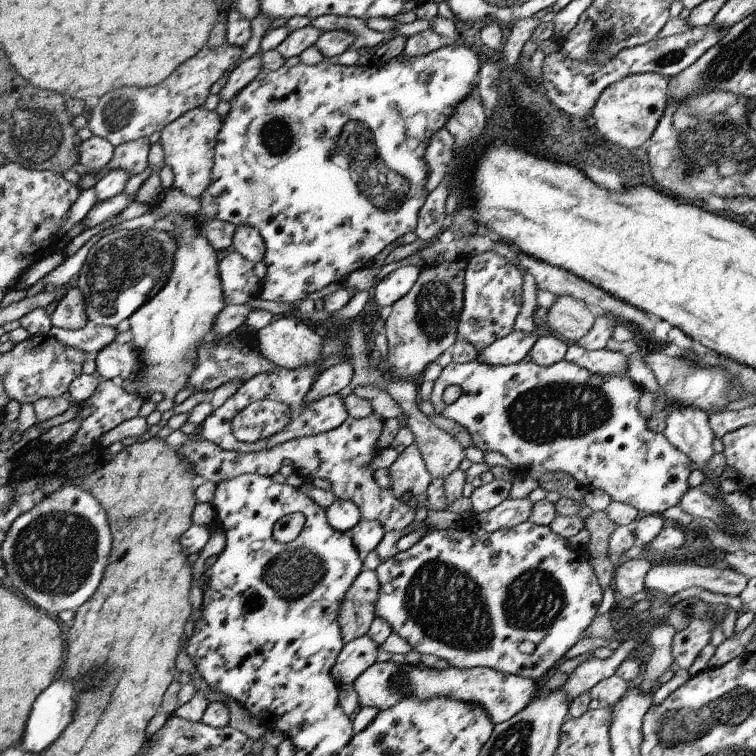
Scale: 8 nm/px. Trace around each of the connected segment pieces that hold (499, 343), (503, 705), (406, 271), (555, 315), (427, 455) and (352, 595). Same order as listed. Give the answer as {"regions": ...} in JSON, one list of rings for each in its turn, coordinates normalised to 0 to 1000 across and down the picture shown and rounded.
{"regions":[[[[679,437],[672,444],[655,451],[638,462],[634,472],[646,483],[676,483],[687,480],[700,468],[713,444],[708,438],[694,440],[689,437]]],[[[519,873],[495,877],[467,903],[475,926],[475,935],[492,935],[507,940],[538,921],[560,926],[598,922],[604,927],[635,933],[647,944],[653,959],[665,956],[685,944],[697,931],[701,931],[701,927],[713,915],[712,899],[673,893],[652,884],[610,885],[594,882],[590,886],[577,886],[558,877],[538,880]]],[[[538,349],[500,370],[495,378],[495,399],[499,399],[503,406],[520,403],[542,386],[545,377],[554,369],[556,358],[556,353],[549,349]]],[[[741,390],[725,409],[720,427],[739,448],[759,455],[784,433],[786,425],[783,413],[771,397]]],[[[554,541],[541,550],[538,561],[573,634],[587,635],[608,616],[615,593],[598,575],[577,565]]],[[[480,753],[458,782],[447,813],[456,852],[487,839],[489,827],[497,817],[495,808],[501,778],[497,755]]]]}

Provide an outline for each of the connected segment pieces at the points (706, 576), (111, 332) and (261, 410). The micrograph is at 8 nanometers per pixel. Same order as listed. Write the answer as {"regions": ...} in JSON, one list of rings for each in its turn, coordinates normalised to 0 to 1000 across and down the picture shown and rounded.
{"regions":[[[[865,747],[854,761],[853,778],[886,788],[913,775],[926,775],[947,786],[978,788],[991,765],[955,747]]],[[[119,427],[101,437],[67,433],[63,442],[78,450],[83,456],[110,463],[116,470],[124,470],[151,452],[157,440],[151,433]]],[[[347,528],[332,532],[306,556],[307,574],[321,586],[335,586],[373,569],[382,560],[378,533]]]]}

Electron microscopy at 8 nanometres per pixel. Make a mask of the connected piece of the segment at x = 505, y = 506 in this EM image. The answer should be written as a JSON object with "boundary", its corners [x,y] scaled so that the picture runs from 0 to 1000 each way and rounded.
{"boundary":[[[697,657],[671,660],[651,675],[628,680],[627,689],[642,702],[671,700],[696,689],[701,683],[704,668]]]}

